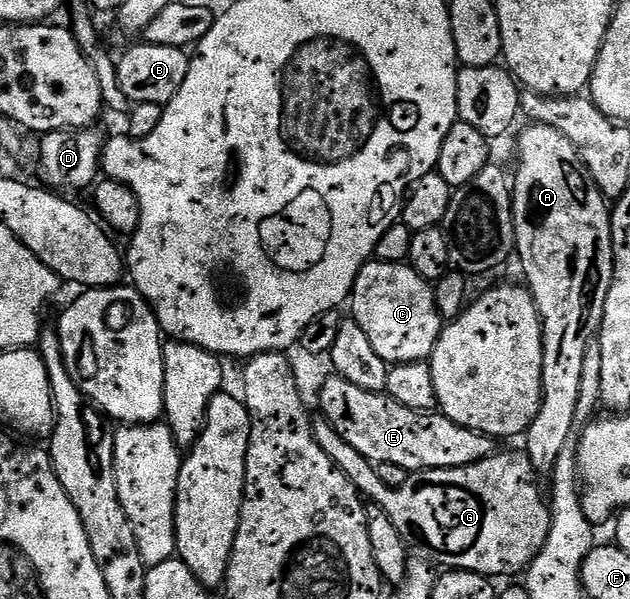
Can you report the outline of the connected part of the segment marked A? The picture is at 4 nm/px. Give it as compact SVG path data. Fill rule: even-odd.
M533 124L525 127L527 130L518 138L518 171L512 174L512 197L514 200L514 245L516 247L516 258L522 261L522 274L525 285L528 287L530 295L534 297L534 303L538 309L538 317L542 320L542 403L538 409L538 415L532 420L532 424L526 429L524 435L524 453L530 457L532 468L539 476L550 476L554 473L556 456L560 456L561 449L564 448L568 436L575 433L576 427L576 400L580 397L580 378L584 376L584 358L588 356L588 344L592 344L598 337L598 330L602 326L604 316L604 300L608 300L608 288L612 284L614 275L614 241L612 231L610 231L611 207L608 199L596 188L596 184L590 179L590 174L586 170L586 165L580 160L576 148L560 136L554 128L547 126L535 126Z

